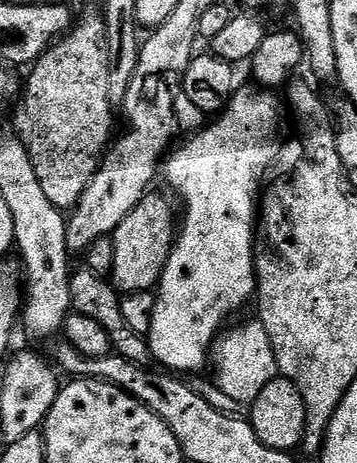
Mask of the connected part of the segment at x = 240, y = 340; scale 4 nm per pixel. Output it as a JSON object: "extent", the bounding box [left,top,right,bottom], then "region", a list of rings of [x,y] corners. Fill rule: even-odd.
{"extent":[210,319,279,407],"region":[[[251,319],[250,322],[227,331],[219,334],[211,345],[210,361],[216,373],[214,383],[222,393],[246,407],[253,404],[264,387],[279,376],[278,364],[261,321]]]}

